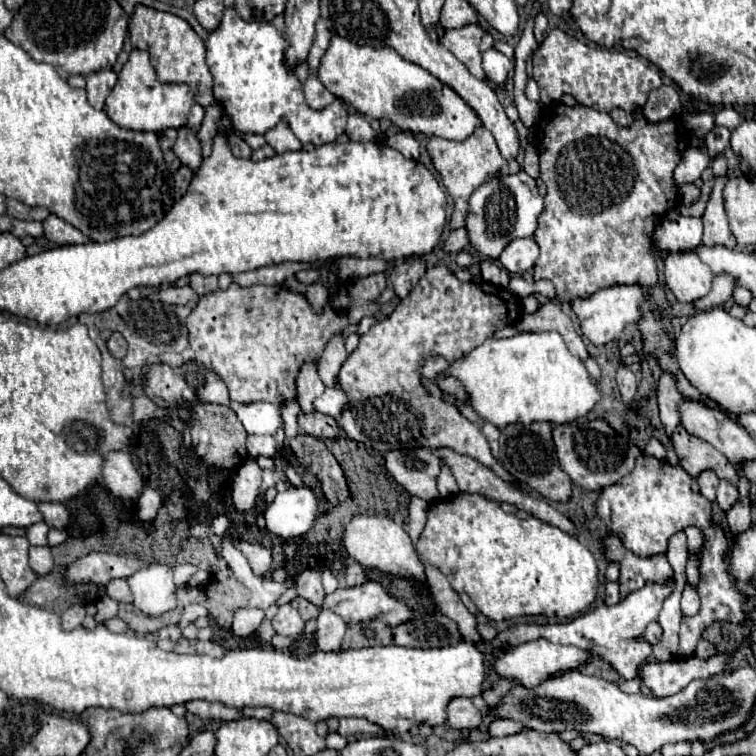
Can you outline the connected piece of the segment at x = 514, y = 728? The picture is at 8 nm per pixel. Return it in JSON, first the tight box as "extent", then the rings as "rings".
{"extent":[487,719,525,737],"rings":[[[495,719],[493,723],[489,723],[487,727],[487,735],[491,737],[505,737],[505,735],[511,735],[511,733],[519,733],[523,731],[525,727],[519,725],[517,721],[511,721],[511,719]]]}

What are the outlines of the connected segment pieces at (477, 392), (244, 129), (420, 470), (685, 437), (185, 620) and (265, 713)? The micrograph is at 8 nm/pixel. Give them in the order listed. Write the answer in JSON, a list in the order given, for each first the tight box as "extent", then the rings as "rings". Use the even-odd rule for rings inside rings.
[{"extent":[443,331,601,429],"rings":[[[523,331],[507,339],[487,339],[469,355],[449,363],[443,375],[461,381],[475,413],[499,429],[509,423],[569,423],[587,415],[601,399],[599,387],[589,381],[583,361],[569,353],[557,331]]]},{"extent":[205,7,347,147],"rings":[[[227,7],[223,11],[223,19],[217,29],[209,33],[209,39],[205,41],[207,47],[207,65],[211,69],[211,75],[215,79],[215,101],[221,105],[227,115],[231,115],[231,123],[241,131],[241,133],[257,133],[263,135],[265,131],[273,129],[281,119],[289,123],[293,133],[299,137],[303,145],[313,143],[315,147],[331,143],[345,131],[347,123],[347,107],[341,99],[335,99],[327,109],[323,111],[313,111],[307,107],[303,101],[303,89],[301,83],[297,81],[293,69],[285,65],[285,49],[287,49],[287,39],[271,25],[271,23],[259,23],[259,21],[243,21],[233,7]]]},{"extent":[385,447,441,503],"rings":[[[423,447],[387,451],[385,469],[411,495],[423,497],[427,503],[439,499],[437,475],[441,471],[439,459]]]},{"extent":[673,427,739,487],"rings":[[[683,427],[675,429],[673,445],[675,445],[677,457],[679,457],[679,465],[691,477],[697,477],[705,469],[711,469],[711,471],[717,473],[719,479],[725,479],[725,481],[729,481],[731,485],[737,487],[737,483],[739,483],[737,469],[713,445],[689,435]]]},{"extent":[181,605,207,629],"rings":[[[187,605],[185,609],[183,609],[183,617],[181,617],[181,629],[183,627],[187,627],[189,623],[193,623],[197,617],[201,617],[201,615],[207,615],[207,609],[203,607],[203,605]]]},{"extent":[242,707,273,721],"rings":[[[246,707],[242,710],[243,717],[254,717],[258,720],[268,720],[270,721],[272,718],[273,710],[269,709],[268,707],[258,707],[258,708],[251,708]]]}]

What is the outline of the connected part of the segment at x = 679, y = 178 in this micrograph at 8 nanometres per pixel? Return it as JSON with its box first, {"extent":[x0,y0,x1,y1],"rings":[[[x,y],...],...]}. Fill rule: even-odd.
{"extent":[673,147,711,187],"rings":[[[689,147],[683,153],[679,165],[673,171],[673,183],[675,183],[675,187],[679,187],[683,183],[693,183],[695,179],[701,177],[703,169],[709,167],[709,165],[711,165],[711,157],[709,157],[707,149]]]}

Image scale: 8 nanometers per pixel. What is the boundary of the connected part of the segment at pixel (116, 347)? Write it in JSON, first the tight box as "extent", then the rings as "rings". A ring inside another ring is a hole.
{"extent":[107,333,127,359],"rings":[[[113,333],[113,335],[107,339],[107,349],[109,349],[109,353],[111,353],[115,359],[123,359],[125,353],[127,353],[127,343],[123,341],[123,337],[119,337],[119,333]]]}

